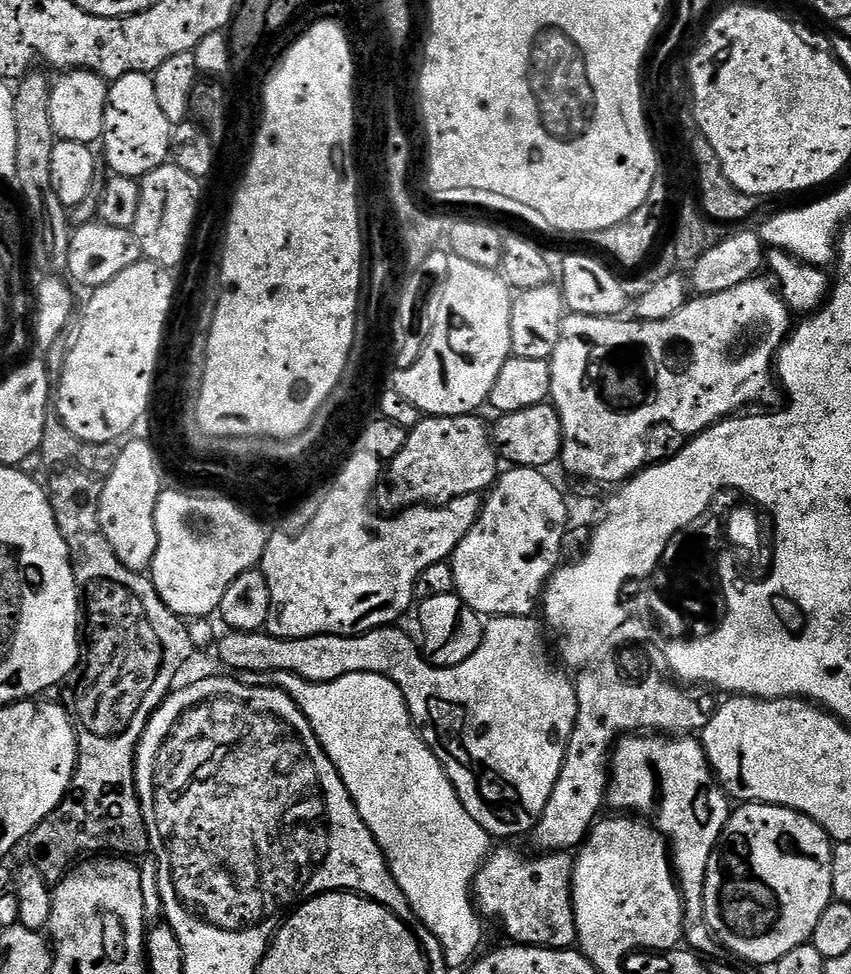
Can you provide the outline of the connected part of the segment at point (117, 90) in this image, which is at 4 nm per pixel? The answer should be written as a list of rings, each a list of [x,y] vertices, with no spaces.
[[[131,72],[111,81],[104,111],[103,163],[105,160],[117,176],[139,178],[150,174],[150,170],[169,163],[173,127],[158,106],[158,97],[154,95],[154,82],[149,73]]]

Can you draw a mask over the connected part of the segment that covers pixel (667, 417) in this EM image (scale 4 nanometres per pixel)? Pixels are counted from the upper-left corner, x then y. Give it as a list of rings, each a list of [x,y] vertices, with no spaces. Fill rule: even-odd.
[[[760,279],[747,280],[730,290],[722,290],[718,294],[697,295],[695,298],[689,299],[688,303],[682,306],[682,310],[678,310],[662,322],[646,322],[635,318],[617,318],[614,316],[583,316],[577,312],[565,315],[558,338],[558,346],[550,361],[552,366],[552,395],[550,400],[556,413],[560,416],[564,431],[564,449],[560,452],[560,460],[563,461],[563,464],[565,463],[565,470],[573,472],[573,477],[581,480],[596,479],[607,486],[619,486],[631,480],[637,472],[644,471],[649,463],[648,456],[654,455],[656,448],[660,448],[661,453],[659,455],[661,457],[675,456],[687,446],[688,441],[693,440],[701,432],[705,432],[707,428],[711,428],[713,424],[728,419],[729,416],[747,409],[744,408],[747,404],[762,399],[771,390],[772,380],[774,384],[776,354],[784,345],[790,331],[790,323],[788,324],[790,309],[784,303],[784,298],[779,291],[771,283],[768,285],[766,281]],[[612,436],[616,436],[616,444],[620,447],[620,456],[624,460],[604,460],[608,456],[608,447],[612,444]]]

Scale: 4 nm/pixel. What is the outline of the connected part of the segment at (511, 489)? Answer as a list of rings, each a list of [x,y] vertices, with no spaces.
[[[512,466],[507,470],[509,472],[501,471],[497,475],[495,484],[483,497],[474,526],[470,526],[466,538],[462,538],[450,557],[456,583],[455,595],[484,618],[532,616],[535,608],[537,611],[538,601],[548,587],[548,579],[561,563],[560,551],[564,544],[566,548],[566,533],[570,528],[568,504],[564,501],[563,494],[556,489],[555,482],[544,476],[548,474],[539,468]]]

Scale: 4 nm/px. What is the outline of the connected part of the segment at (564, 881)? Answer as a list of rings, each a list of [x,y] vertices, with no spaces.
[[[500,848],[497,852],[495,849],[481,864],[472,883],[474,903],[487,919],[489,916],[504,927],[509,941],[518,944],[534,944],[538,948],[573,947],[577,943],[576,919],[572,905],[573,857],[568,852],[550,852],[537,857],[537,860],[531,860],[516,848]]]

